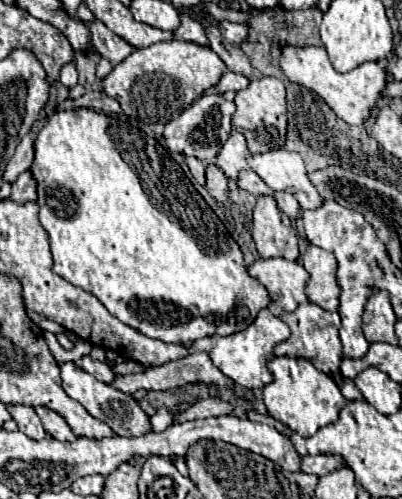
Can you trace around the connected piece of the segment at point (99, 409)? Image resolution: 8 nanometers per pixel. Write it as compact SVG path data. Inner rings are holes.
M72 362L60 364L60 376L62 376L62 388L66 390L66 394L70 398L78 400L94 418L108 424L118 436L144 436L144 434L152 432L150 416L138 406L138 402L130 394L124 394L124 392L96 380L94 376L90 376L88 372L82 372Z

